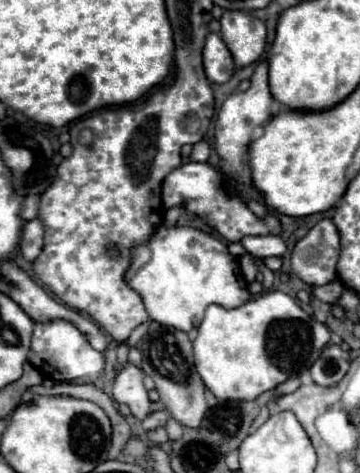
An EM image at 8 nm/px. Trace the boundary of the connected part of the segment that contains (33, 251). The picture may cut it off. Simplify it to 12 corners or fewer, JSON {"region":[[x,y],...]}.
{"region":[[38,218],[24,224],[20,254],[34,262],[44,246]]}

